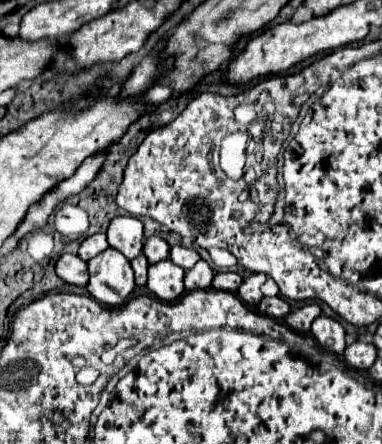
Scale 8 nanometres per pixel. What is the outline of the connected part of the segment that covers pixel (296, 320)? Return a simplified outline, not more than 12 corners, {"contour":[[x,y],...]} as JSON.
{"contour":[[320,305],[294,309],[284,321],[298,333],[310,333],[310,325],[322,315]]}

